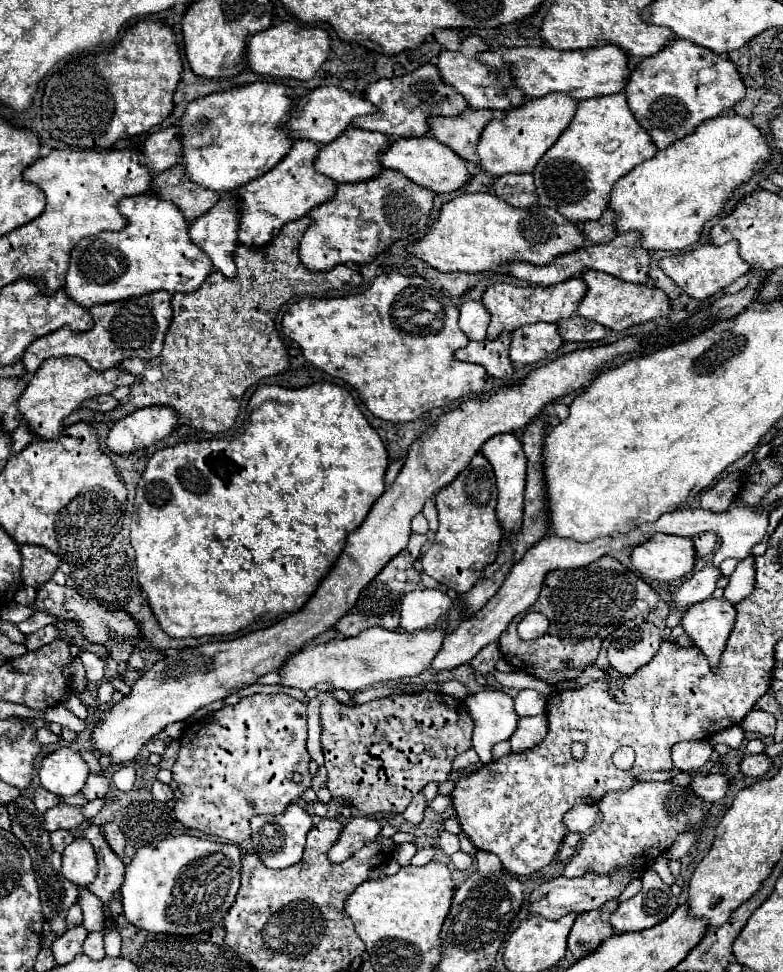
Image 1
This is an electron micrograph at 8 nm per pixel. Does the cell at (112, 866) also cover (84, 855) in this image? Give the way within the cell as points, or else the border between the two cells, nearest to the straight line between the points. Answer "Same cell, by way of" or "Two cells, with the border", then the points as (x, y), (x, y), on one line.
Two cells, with the border (77, 835), (85, 838), (89, 845), (94, 847), (94, 854), (98, 861), (96, 879), (86, 887)

